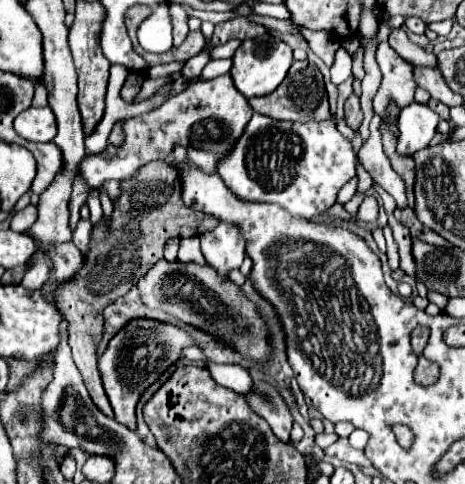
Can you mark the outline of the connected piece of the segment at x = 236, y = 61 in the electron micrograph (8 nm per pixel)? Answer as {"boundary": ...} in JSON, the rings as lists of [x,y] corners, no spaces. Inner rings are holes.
{"boundary":[[[263,35],[257,39],[247,39],[239,45],[239,49],[233,55],[233,67],[231,67],[231,77],[235,81],[235,87],[247,97],[259,97],[259,95],[269,95],[271,91],[275,91],[279,87],[279,83],[285,79],[291,63],[293,63],[293,55],[291,55],[291,47],[285,45],[277,35]]]}

